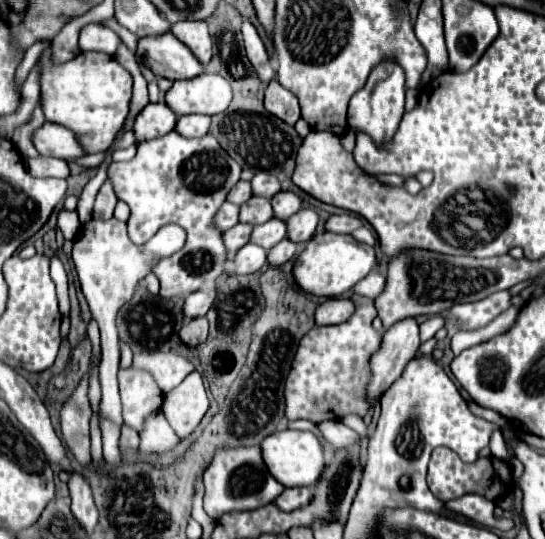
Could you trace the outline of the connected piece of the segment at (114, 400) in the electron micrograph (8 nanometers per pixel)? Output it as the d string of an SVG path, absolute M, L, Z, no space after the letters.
M91 218L87 224L81 226L79 234L73 242L73 262L75 270L81 282L83 296L91 308L91 314L101 330L101 348L103 358L99 366L99 378L101 378L101 418L109 418L117 424L123 424L121 418L121 400L119 400L119 388L117 388L117 372L119 372L119 338L115 328L115 316L119 308L131 300L137 284L141 278L151 274L151 266L159 262L159 258L171 256L175 248L181 248L185 244L185 230L181 226L169 224L159 230L159 234L147 242L147 246L135 246L127 236L127 224L109 218L109 220L95 220Z

